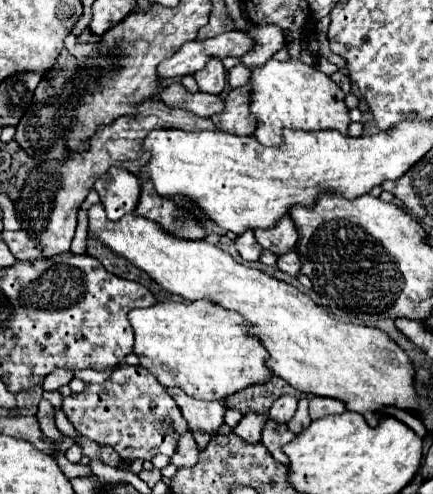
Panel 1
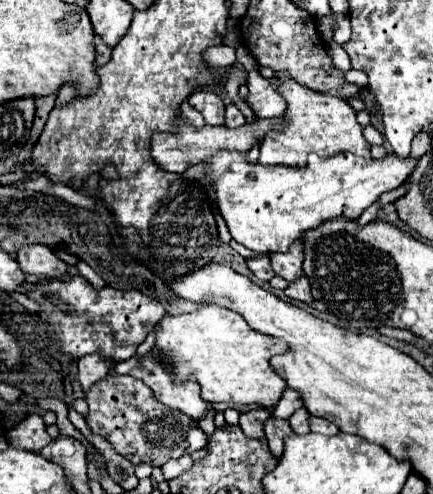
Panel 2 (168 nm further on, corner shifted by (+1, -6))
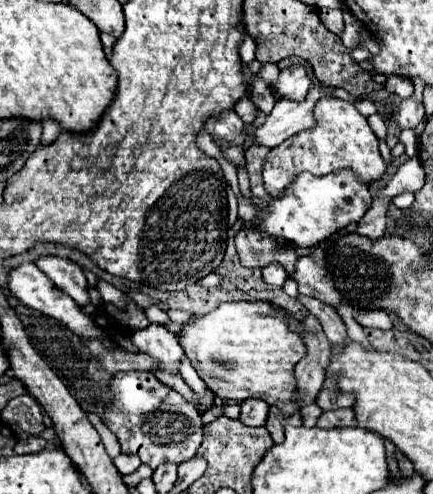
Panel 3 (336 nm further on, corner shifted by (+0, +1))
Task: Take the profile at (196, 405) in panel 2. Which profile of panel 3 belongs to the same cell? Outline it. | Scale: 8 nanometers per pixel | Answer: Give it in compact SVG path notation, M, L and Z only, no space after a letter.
M149 323L147 329L139 329L131 335L133 345L141 353L149 353L161 363L161 371L167 373L179 373L179 359L185 355L179 339L175 333L171 333L165 325Z

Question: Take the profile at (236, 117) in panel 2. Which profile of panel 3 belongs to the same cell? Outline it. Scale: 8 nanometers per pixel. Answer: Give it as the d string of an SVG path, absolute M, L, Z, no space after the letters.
M243 97L237 105L235 105L235 113L243 119L243 123L245 125L249 125L249 123L253 123L255 121L255 117L257 117L257 105L249 99L249 97Z

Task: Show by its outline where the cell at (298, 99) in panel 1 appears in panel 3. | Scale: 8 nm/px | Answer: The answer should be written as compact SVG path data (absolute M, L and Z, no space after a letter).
M325 97L315 107L315 119L317 119L317 127L287 139L279 147L271 149L271 153L267 155L263 181L265 181L265 191L271 197L283 197L283 189L287 189L291 177L297 177L303 171L309 171L313 175L327 175L327 173L351 169L365 185L371 185L373 181L385 175L387 165L379 155L379 141L371 131L367 119L355 109L353 103L337 97Z

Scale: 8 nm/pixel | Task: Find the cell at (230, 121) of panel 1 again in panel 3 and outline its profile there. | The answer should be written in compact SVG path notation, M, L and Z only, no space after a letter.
M291 65L285 71L281 71L277 83L273 85L273 89L277 89L285 99L293 99L293 101L303 101L303 97L307 97L311 87L311 79L307 75L307 67L305 65Z

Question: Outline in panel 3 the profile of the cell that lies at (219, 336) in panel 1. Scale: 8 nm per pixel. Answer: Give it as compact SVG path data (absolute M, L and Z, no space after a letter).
M271 301L221 303L215 311L197 319L197 323L183 327L179 331L179 343L205 385L221 399L245 401L249 397L255 397L267 401L269 405L275 405L275 401L297 401L297 379L293 375L293 369L307 355L307 347L303 339L289 329L287 311L275 307Z

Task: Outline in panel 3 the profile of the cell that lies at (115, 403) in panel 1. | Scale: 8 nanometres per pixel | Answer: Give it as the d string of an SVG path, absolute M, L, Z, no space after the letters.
M125 371L111 379L113 405L105 411L105 425L117 435L121 443L121 453L137 455L141 463L157 469L163 463L183 463L189 461L201 441L203 423L199 411L189 405L179 393L161 385L147 371Z

